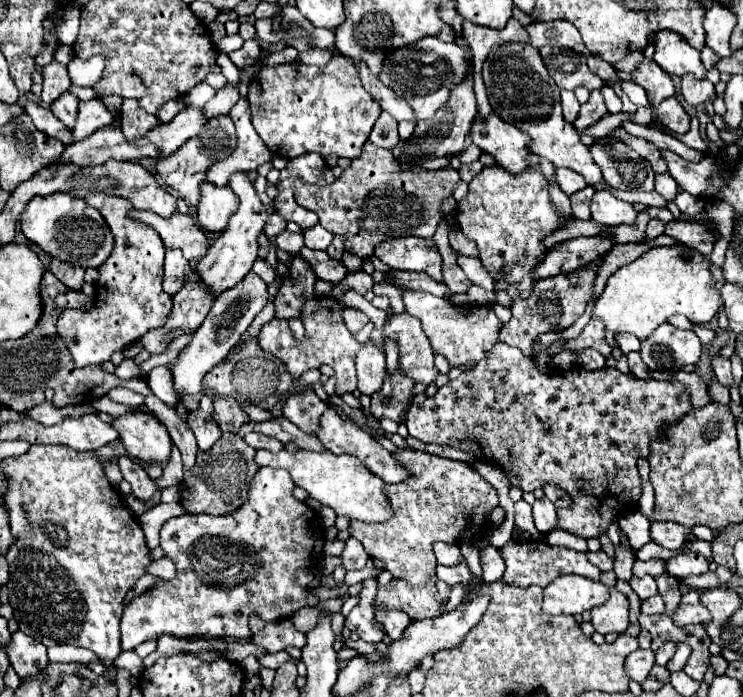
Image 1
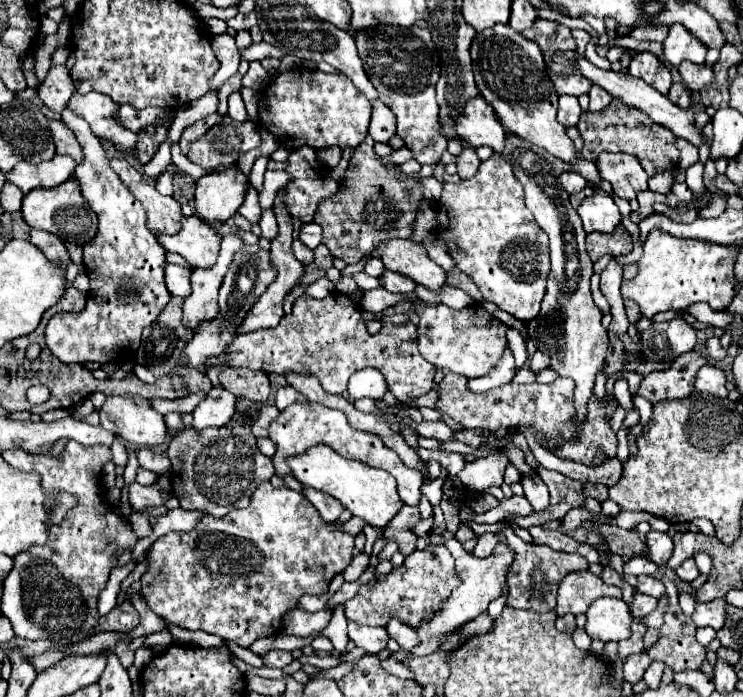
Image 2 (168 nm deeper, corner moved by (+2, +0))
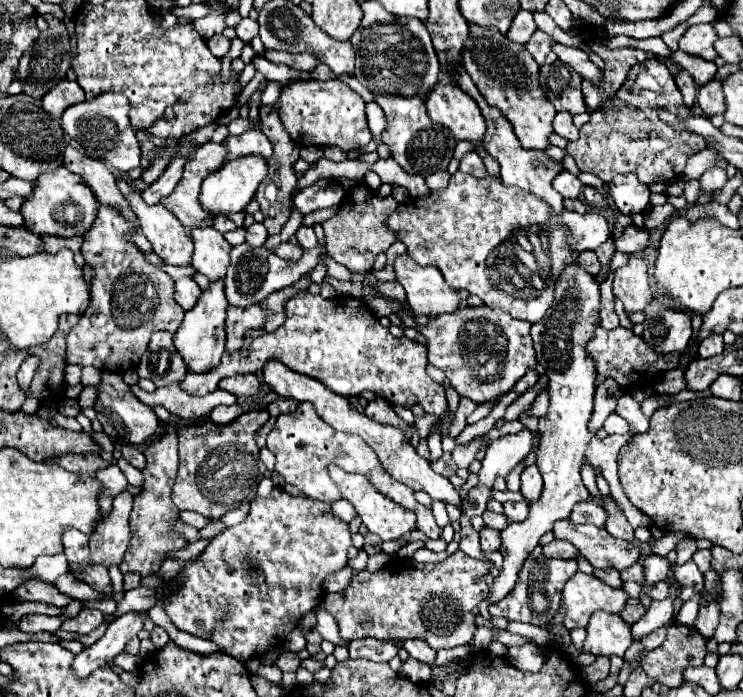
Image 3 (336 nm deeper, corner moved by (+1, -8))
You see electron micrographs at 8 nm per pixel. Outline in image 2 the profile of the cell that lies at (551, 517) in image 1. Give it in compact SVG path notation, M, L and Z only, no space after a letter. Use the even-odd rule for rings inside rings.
M523 476L521 478L521 484L525 488L525 498L533 506L533 510L535 512L545 512L551 502L549 502L549 490L543 484L543 480L539 476L533 476L533 478Z

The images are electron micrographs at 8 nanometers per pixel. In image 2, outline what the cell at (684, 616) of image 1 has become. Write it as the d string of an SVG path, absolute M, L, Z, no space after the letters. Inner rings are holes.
M717 598L717 600L711 600L711 602L697 602L695 606L695 612L693 612L693 622L697 628L705 628L705 626L711 626L715 630L719 630L725 622L725 598Z

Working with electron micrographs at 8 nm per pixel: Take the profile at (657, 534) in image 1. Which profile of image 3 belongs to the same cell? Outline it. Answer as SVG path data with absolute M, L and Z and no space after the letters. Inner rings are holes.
M650 554L650 556L642 562L642 566L644 566L646 582L648 582L650 586L654 586L654 584L662 582L662 580L668 576L668 566L670 566L670 562L668 562L668 558L664 558L664 556L654 556L654 554Z

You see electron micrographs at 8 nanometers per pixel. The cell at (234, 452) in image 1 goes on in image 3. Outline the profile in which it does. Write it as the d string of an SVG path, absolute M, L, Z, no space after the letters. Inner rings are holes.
M250 410L232 424L212 424L210 416L206 416L200 424L180 428L180 468L172 488L172 502L178 510L194 510L218 520L228 510L256 498L256 486L264 478L266 466L260 460L254 434L268 418L266 410Z

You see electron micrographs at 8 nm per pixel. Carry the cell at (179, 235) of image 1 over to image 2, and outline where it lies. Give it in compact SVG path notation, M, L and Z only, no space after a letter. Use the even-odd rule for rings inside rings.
M183 216L183 228L177 234L157 234L167 252L181 254L193 268L211 268L219 254L221 236L197 216Z

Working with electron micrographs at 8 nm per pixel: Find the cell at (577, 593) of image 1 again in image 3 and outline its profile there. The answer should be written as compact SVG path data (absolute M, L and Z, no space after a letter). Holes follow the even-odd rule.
M576 572L566 584L562 600L566 602L566 618L562 624L566 630L574 630L586 628L596 610L612 614L620 612L628 600L628 594L622 588L610 588L594 574Z

